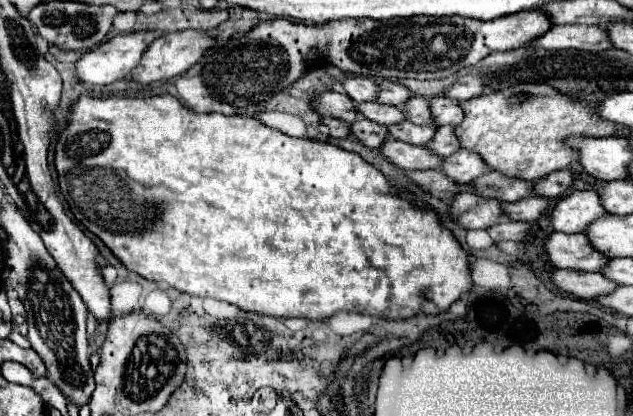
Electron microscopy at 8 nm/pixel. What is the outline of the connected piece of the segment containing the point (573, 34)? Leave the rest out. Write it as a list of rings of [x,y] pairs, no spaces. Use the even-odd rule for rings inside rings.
[[[552,26],[546,34],[534,38],[524,48],[532,50],[564,50],[576,48],[586,52],[598,52],[610,48],[610,40],[602,26]]]

